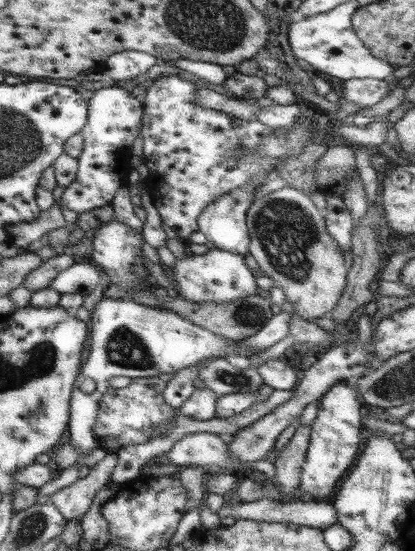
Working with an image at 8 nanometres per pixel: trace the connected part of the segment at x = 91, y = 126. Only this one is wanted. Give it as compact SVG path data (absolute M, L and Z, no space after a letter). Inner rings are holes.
M116 85L94 90L87 103L87 120L79 132L83 137L83 149L77 158L77 173L56 204L76 214L108 206L120 187L128 185L127 174L132 170L130 152L141 131L143 114L143 102Z

